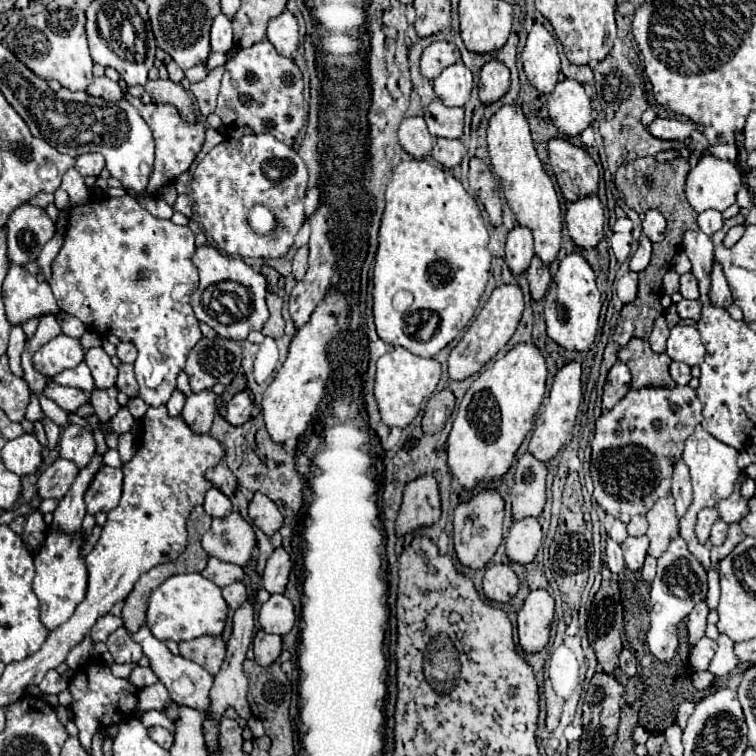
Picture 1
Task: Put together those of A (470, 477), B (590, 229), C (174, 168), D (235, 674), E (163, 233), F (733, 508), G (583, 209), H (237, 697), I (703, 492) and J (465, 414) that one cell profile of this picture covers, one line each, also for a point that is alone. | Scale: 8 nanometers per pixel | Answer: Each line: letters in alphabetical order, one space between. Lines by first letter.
A J
B G
C
D H
E
F
I

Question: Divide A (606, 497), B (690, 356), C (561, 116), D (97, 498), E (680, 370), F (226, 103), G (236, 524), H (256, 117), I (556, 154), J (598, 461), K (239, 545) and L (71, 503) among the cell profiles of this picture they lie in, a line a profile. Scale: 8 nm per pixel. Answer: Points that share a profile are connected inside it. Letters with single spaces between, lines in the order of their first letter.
A J
B
C
D
E
F H
G K
I
L

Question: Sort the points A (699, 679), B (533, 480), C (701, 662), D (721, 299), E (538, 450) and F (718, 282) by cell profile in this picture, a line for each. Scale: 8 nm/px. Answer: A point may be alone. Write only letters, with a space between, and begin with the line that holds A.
A
B
C
D F
E

